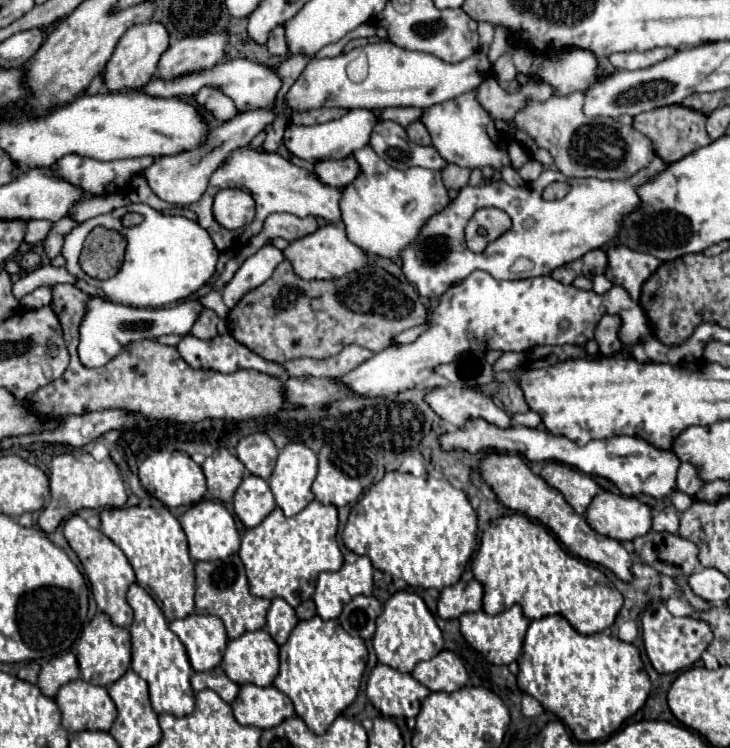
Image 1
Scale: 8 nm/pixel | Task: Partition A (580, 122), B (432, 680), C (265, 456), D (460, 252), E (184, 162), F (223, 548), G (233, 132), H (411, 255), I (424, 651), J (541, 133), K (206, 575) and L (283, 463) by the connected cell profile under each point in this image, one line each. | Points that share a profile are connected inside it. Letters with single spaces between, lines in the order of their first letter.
A J
B
C
D H
E G
F
I
K
L

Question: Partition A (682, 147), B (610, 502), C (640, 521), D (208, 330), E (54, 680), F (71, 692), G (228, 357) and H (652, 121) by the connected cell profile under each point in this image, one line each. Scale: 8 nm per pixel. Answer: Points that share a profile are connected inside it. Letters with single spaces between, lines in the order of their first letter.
A H
B C
D
E
F
G

